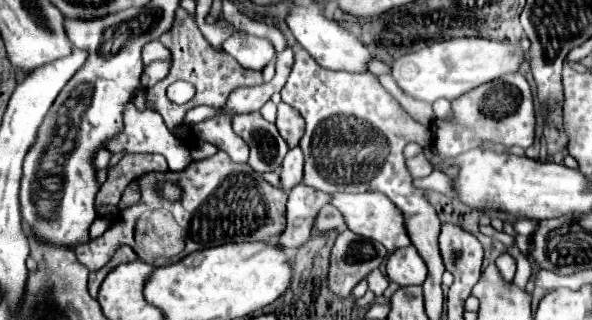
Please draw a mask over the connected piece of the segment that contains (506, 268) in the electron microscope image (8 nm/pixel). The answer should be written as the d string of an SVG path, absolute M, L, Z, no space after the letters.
M508 253L500 255L500 257L496 259L496 265L500 267L500 273L502 273L502 277L504 277L506 281L510 281L510 279L514 277L514 273L516 273L516 261L514 261L512 255L508 255Z

